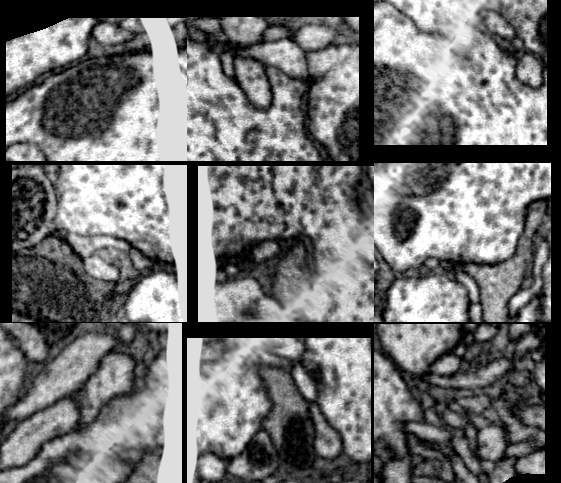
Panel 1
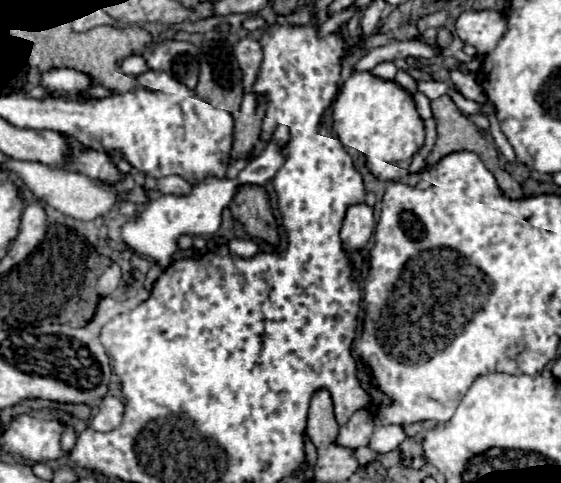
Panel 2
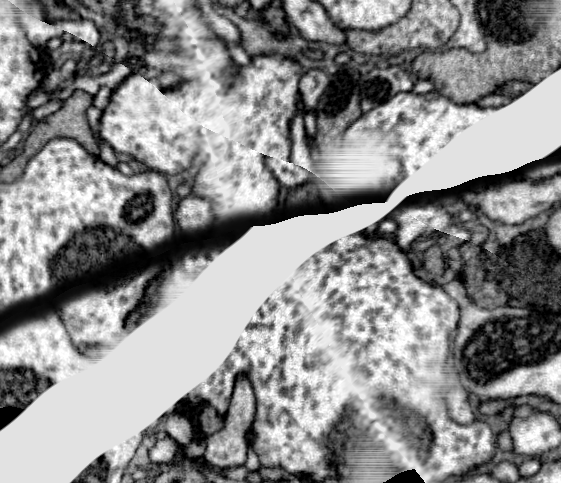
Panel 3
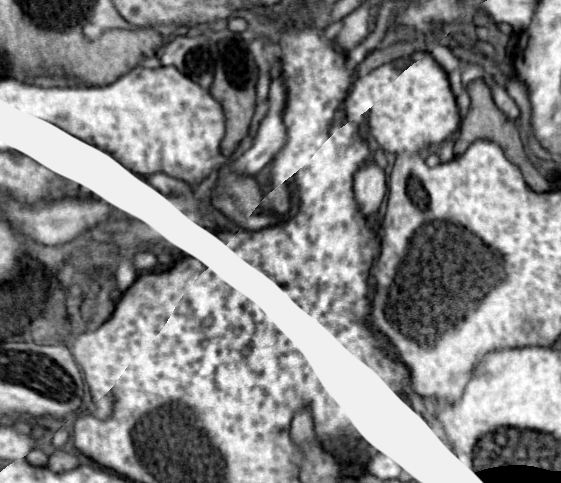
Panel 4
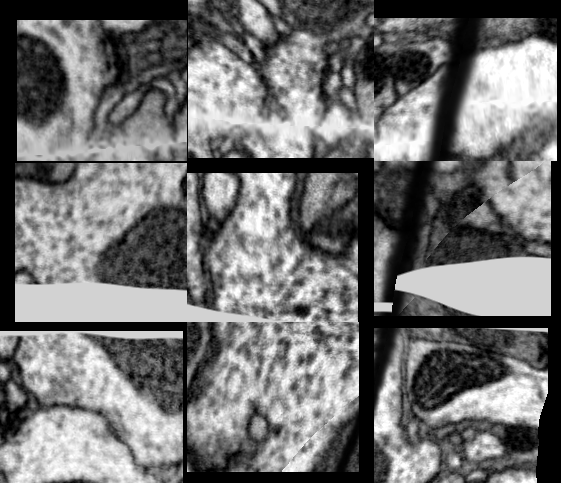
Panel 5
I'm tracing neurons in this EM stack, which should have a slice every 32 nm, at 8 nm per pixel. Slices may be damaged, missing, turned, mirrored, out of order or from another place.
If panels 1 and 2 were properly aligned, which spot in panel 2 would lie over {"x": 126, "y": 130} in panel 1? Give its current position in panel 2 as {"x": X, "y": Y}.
{"x": 201, "y": 411}

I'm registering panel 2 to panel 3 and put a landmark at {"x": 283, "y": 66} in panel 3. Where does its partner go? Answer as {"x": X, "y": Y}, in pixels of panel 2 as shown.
{"x": 281, "y": 38}

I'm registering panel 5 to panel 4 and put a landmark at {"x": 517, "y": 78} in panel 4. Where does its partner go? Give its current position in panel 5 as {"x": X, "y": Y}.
{"x": 113, "y": 84}

